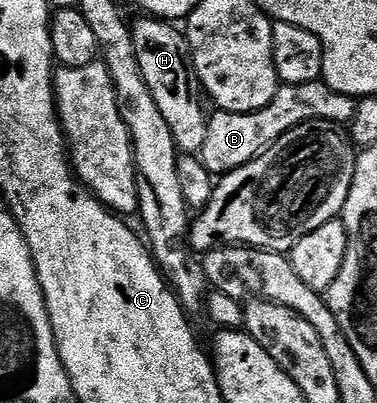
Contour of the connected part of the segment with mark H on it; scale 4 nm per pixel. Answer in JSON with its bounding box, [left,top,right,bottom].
[130,16,207,154]

